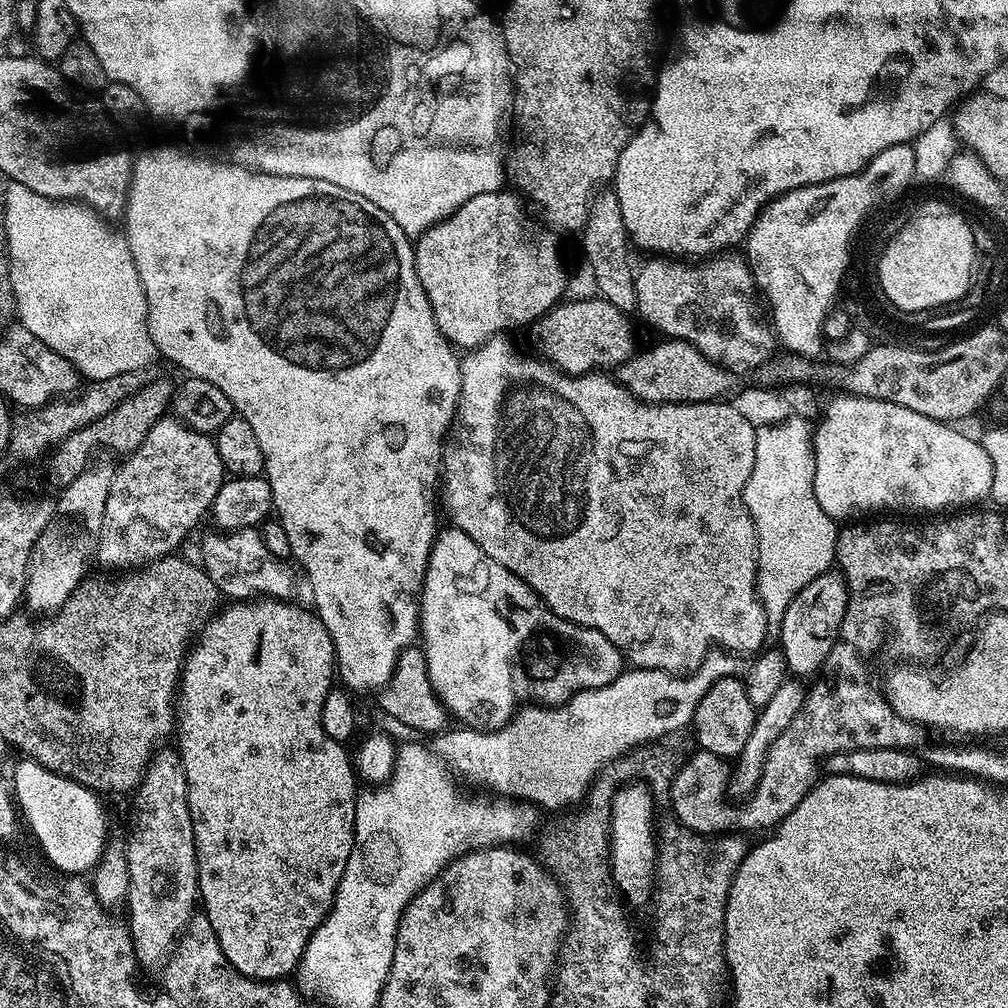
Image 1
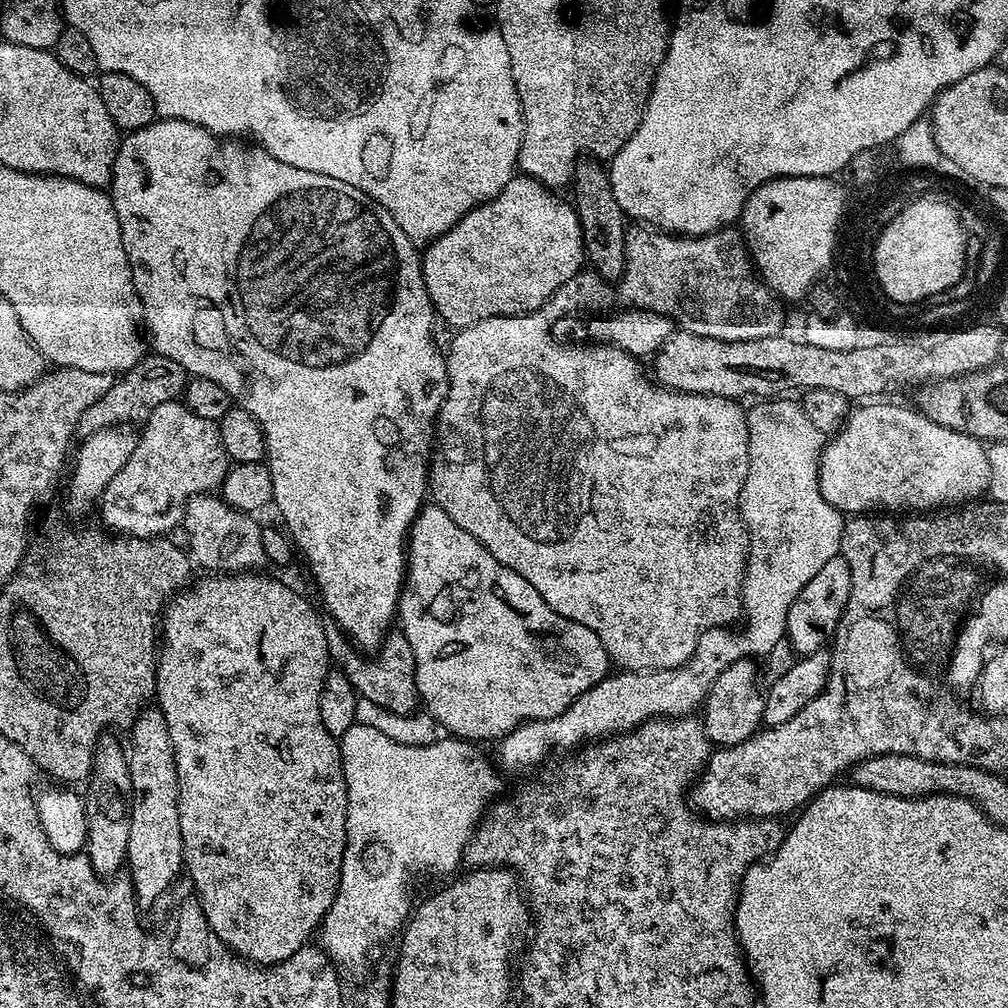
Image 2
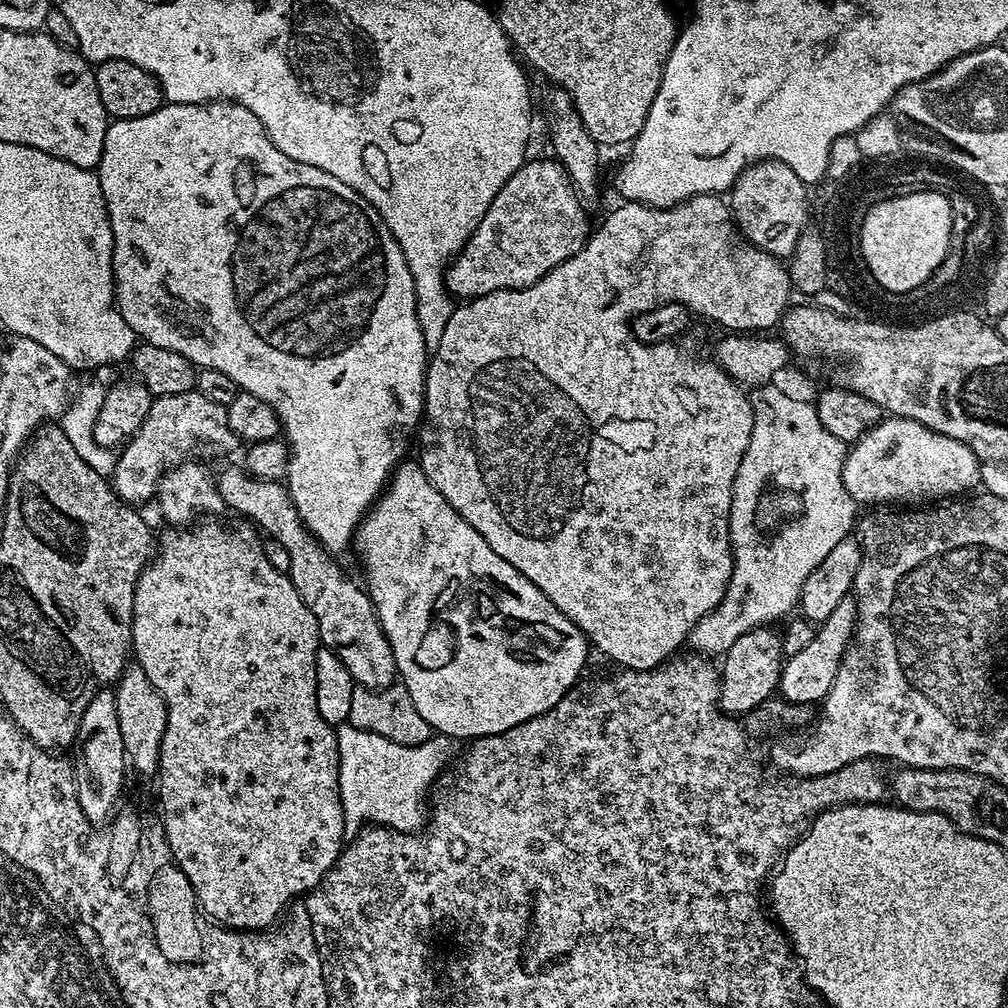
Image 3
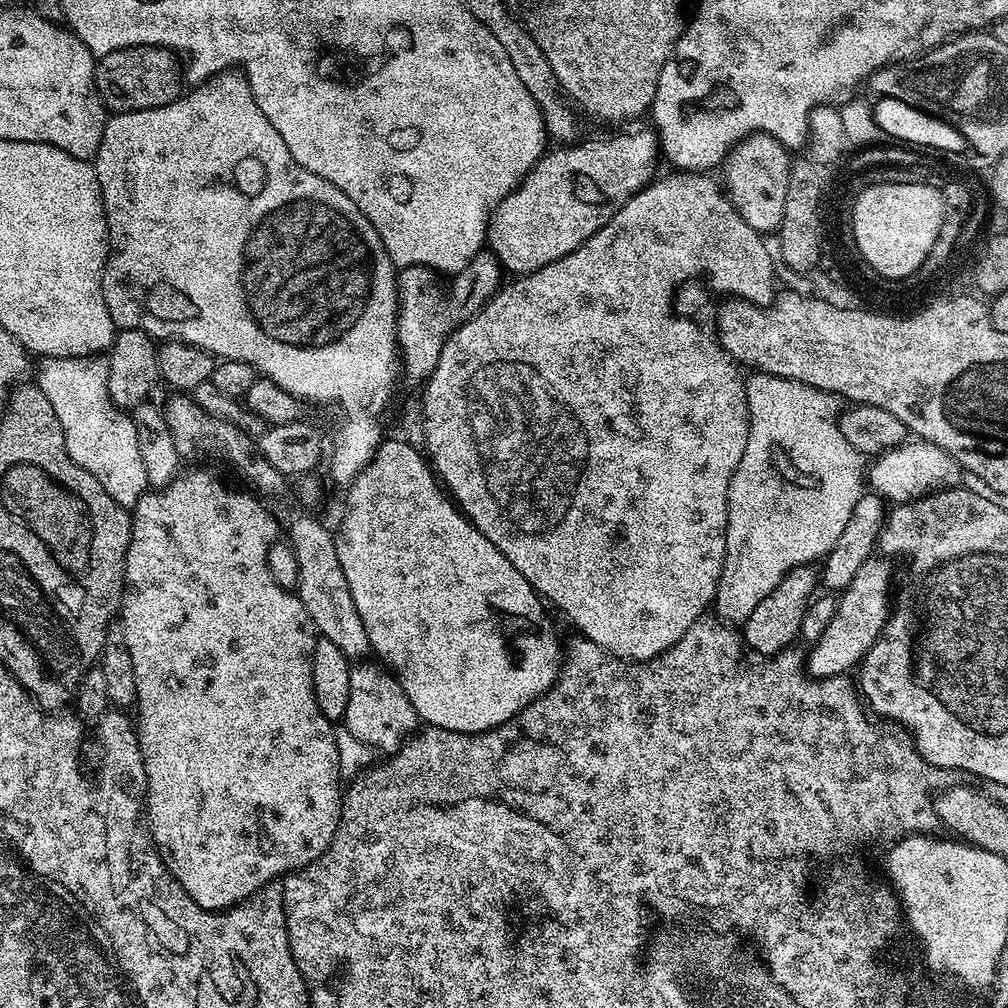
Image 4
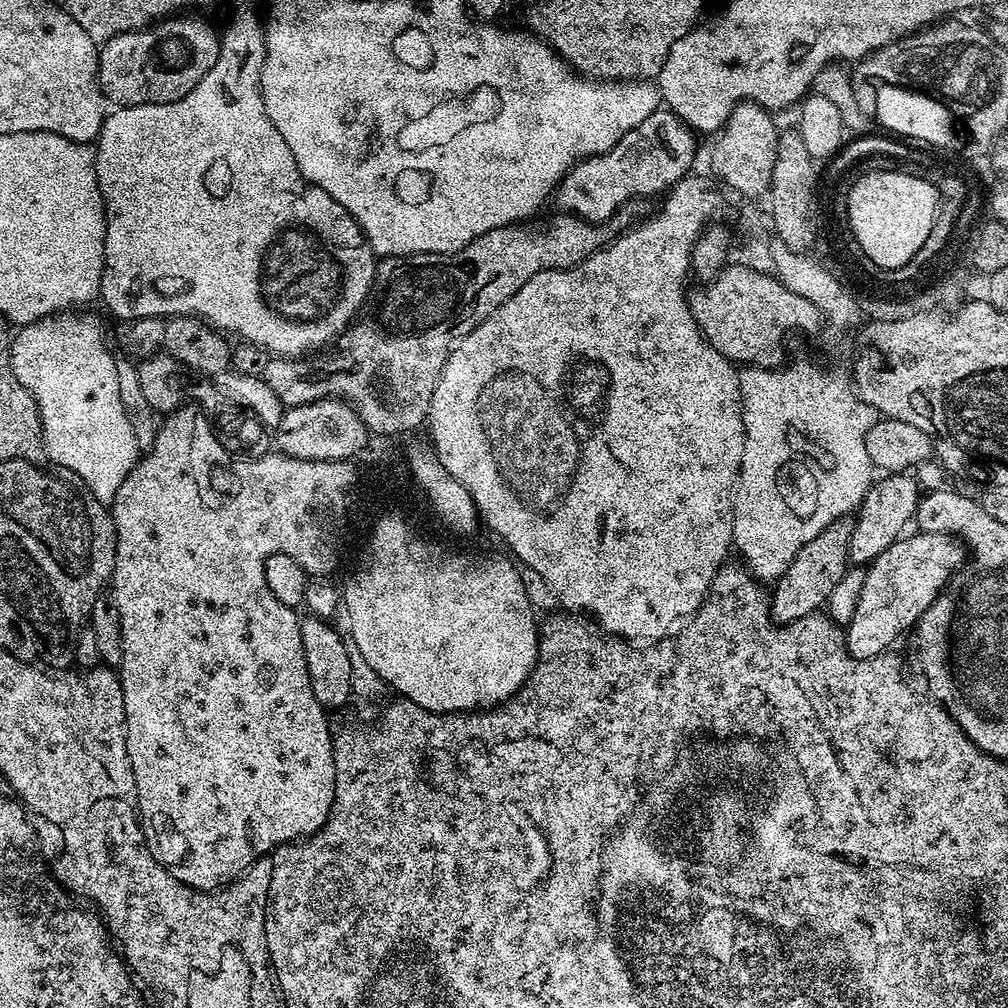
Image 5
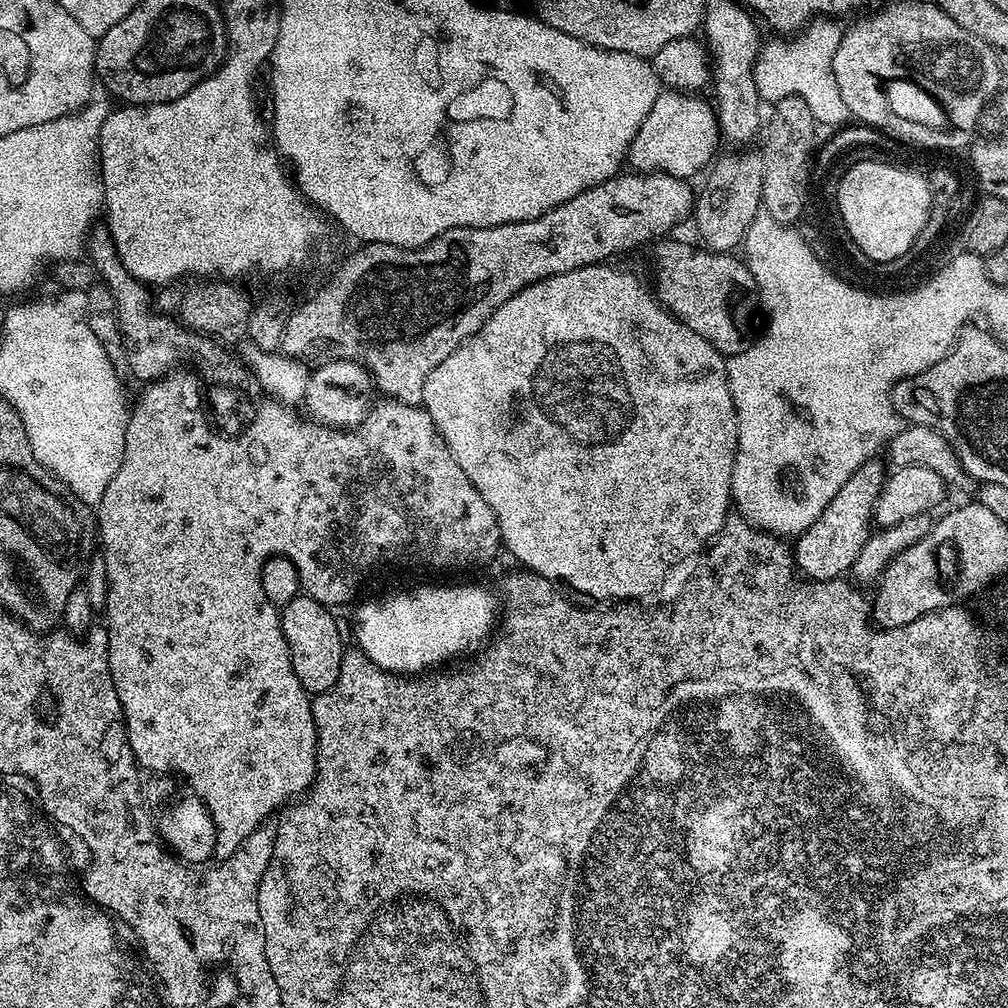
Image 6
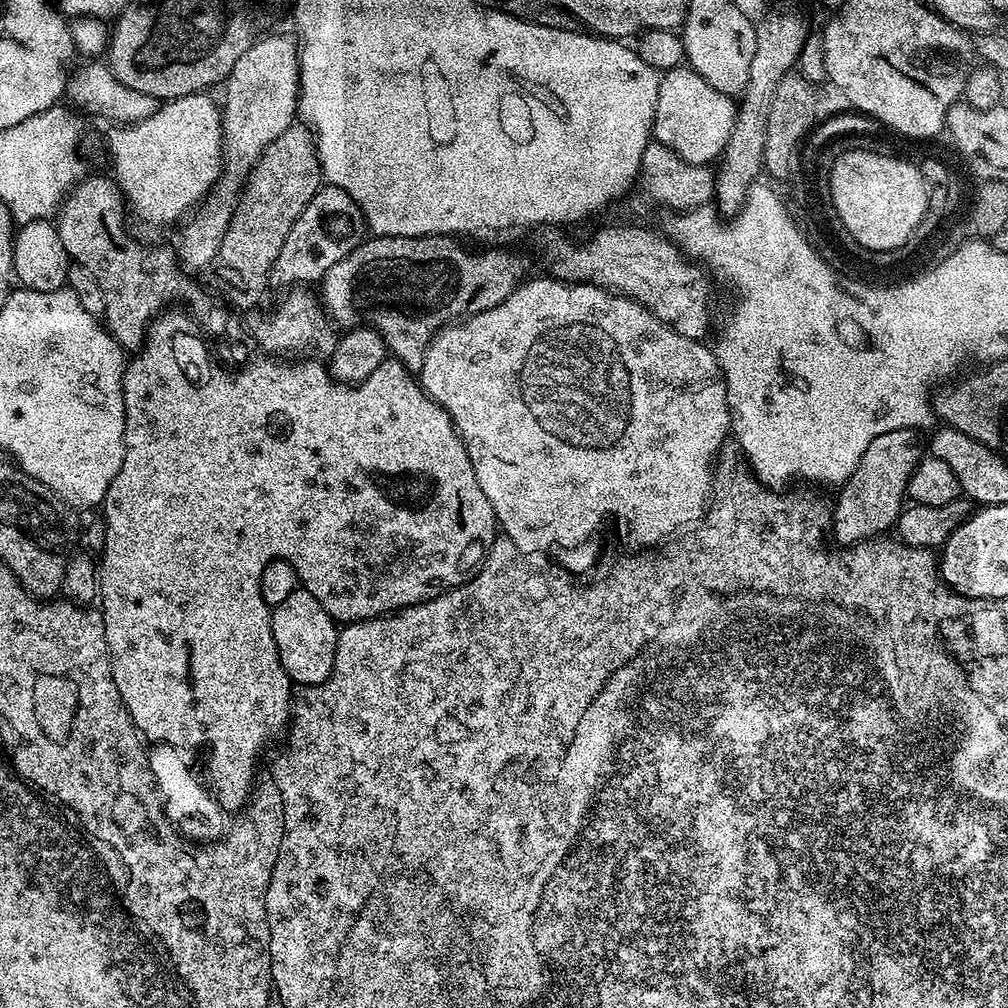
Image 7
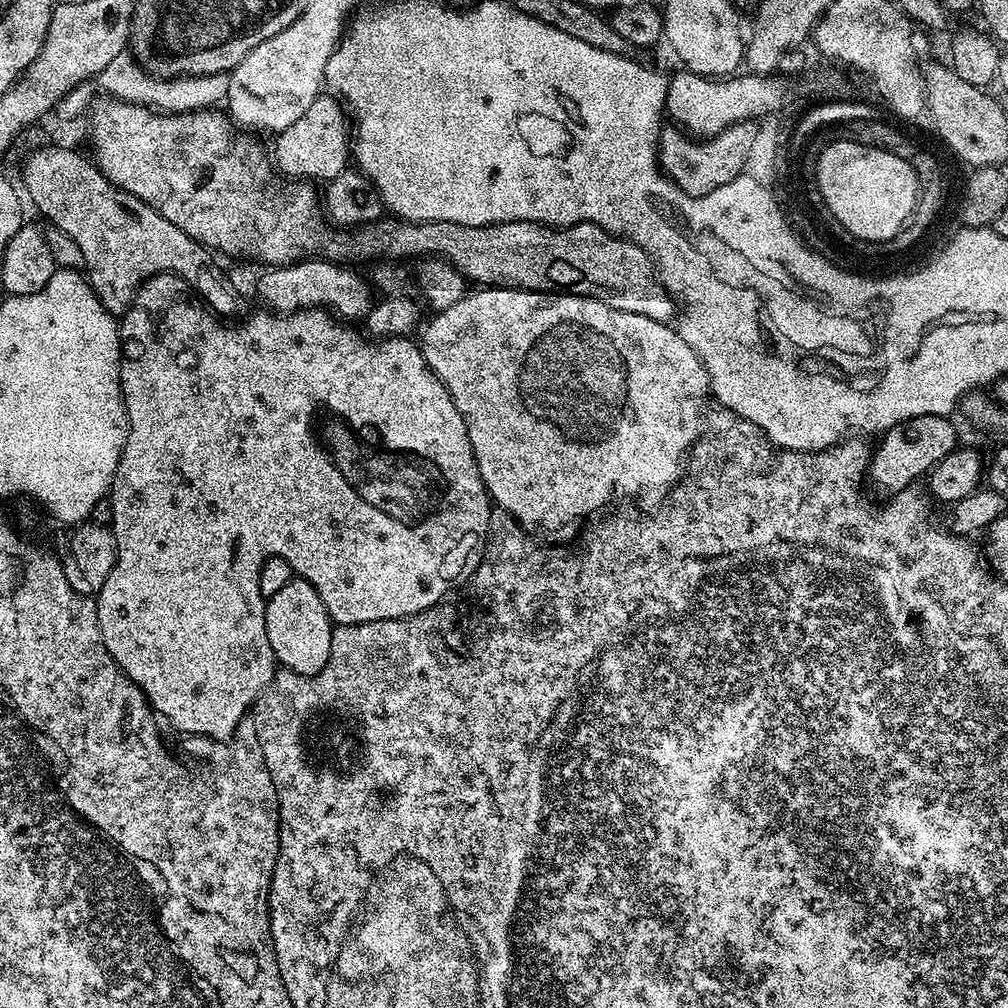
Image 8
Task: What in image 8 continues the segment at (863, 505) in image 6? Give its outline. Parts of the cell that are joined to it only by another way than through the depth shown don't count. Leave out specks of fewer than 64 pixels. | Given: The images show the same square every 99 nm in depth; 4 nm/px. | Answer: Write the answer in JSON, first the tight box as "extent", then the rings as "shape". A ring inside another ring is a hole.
{"extent":[868,416,958,494],"shape":[[[923,416],[922,418],[910,418],[898,426],[894,426],[890,431],[883,433],[879,437],[880,445],[876,452],[871,453],[868,465],[868,476],[873,480],[884,494],[895,494],[903,492],[906,488],[911,488],[917,482],[916,479],[927,477],[932,467],[946,454],[956,451],[958,441],[956,441],[956,428],[953,421],[946,416]]]}

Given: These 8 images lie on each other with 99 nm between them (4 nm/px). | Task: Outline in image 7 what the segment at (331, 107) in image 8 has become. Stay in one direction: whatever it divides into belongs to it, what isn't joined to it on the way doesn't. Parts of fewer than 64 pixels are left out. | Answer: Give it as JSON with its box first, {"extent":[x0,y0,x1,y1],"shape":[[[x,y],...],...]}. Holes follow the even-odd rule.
{"extent":[210,128,322,309],"shape":[[[304,128],[286,129],[261,153],[248,175],[222,246],[211,262],[210,272],[221,280],[223,299],[233,309],[254,307],[264,291],[269,291],[268,275],[278,250],[282,250],[282,242],[286,242],[286,234],[290,234],[290,226],[294,226],[298,214],[306,210],[310,198],[322,186],[320,158],[309,129]]]}

